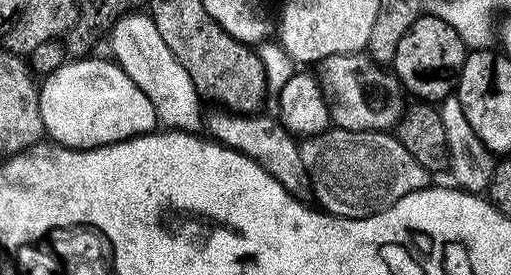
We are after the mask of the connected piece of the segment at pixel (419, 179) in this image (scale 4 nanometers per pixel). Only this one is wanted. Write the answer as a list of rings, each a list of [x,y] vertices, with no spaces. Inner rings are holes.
[[[332,128],[323,134],[314,134],[298,143],[301,163],[310,178],[313,197],[326,213],[336,214],[339,218],[367,218],[387,210],[397,200],[409,196],[418,190],[428,189],[429,171],[403,147],[398,137],[391,132],[378,130],[341,130]]]

